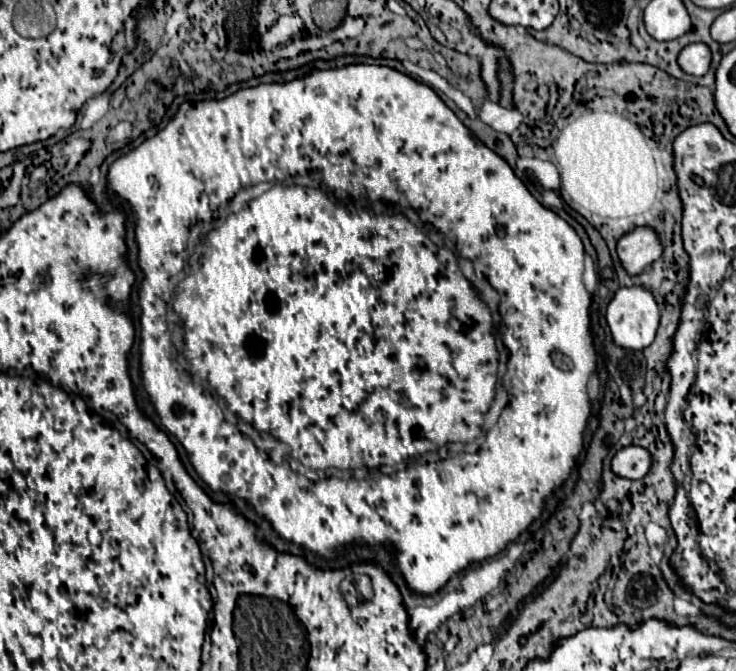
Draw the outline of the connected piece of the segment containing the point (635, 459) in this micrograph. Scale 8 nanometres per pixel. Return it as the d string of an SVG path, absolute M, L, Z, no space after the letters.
M623 447L611 459L611 469L615 475L625 479L641 479L651 467L651 455L643 447Z

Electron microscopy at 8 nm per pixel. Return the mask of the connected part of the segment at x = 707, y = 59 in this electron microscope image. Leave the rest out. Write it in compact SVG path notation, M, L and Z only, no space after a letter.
M703 43L687 45L687 49L679 53L679 67L687 75L705 75L709 71L709 65L711 65L711 51Z

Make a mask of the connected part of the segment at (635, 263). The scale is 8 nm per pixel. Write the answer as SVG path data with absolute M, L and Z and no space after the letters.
M637 227L635 231L623 235L617 243L617 255L621 261L621 267L629 275L639 275L647 265L651 265L655 259L659 259L663 253L663 247L649 227Z

